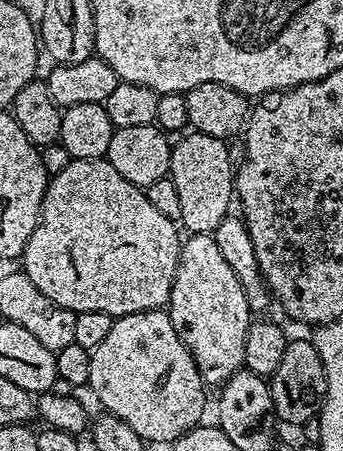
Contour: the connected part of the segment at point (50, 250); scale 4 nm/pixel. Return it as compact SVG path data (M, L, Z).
M106 158L72 159L69 165L65 165L65 169L61 169L61 173L50 176L47 192L43 198L43 208L39 211L39 224L33 229L21 256L21 270L29 277L29 281L33 281L33 285L37 285L37 289L41 289L41 293L45 293L45 297L49 297L49 301L53 301L65 309L76 313L96 311L118 317L129 313L157 311L170 304L171 285L177 269L180 246L181 231L176 220L165 217L165 213L160 213L158 209L153 209L144 188L135 187L129 181L125 181L125 177L121 177L121 173L117 173L117 169L113 169L113 165L109 165Z

